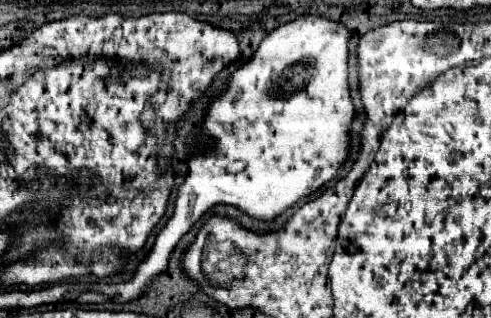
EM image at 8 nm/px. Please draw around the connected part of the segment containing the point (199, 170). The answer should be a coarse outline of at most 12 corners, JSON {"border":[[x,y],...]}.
{"border":[[275,28],[231,74],[131,302],[215,204],[271,222],[349,156],[349,30]]}

